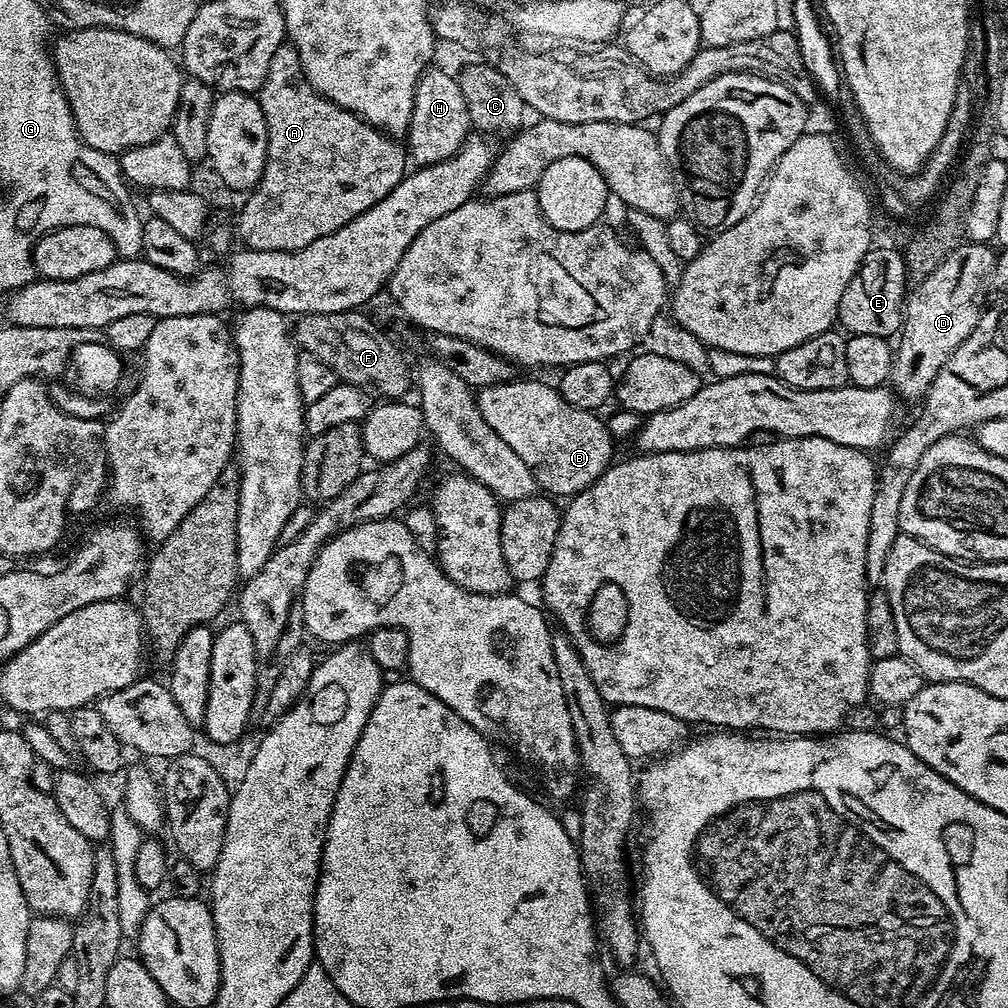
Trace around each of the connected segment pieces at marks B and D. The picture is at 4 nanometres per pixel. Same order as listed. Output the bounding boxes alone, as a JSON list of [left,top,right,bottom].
[[476,378,614,498],[890,243,997,401]]

